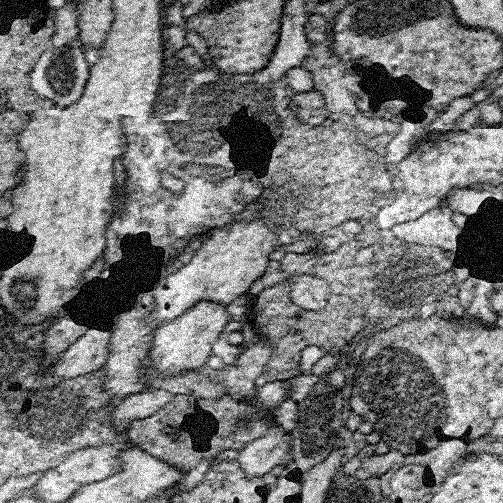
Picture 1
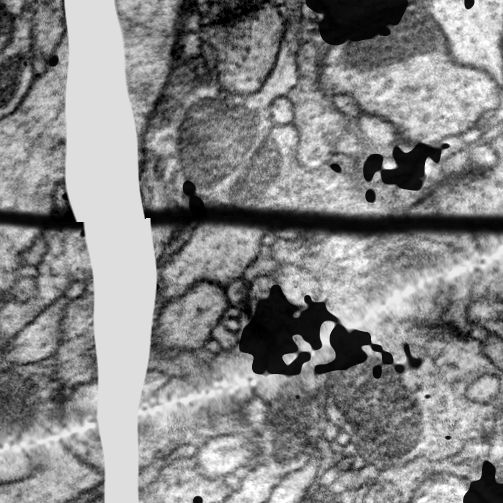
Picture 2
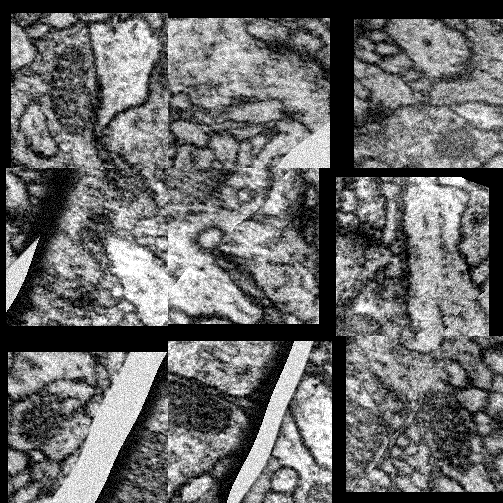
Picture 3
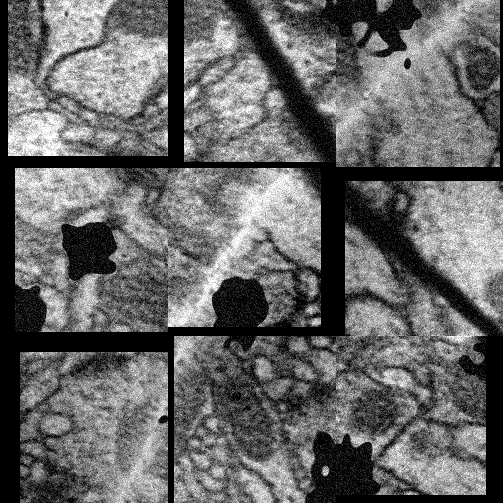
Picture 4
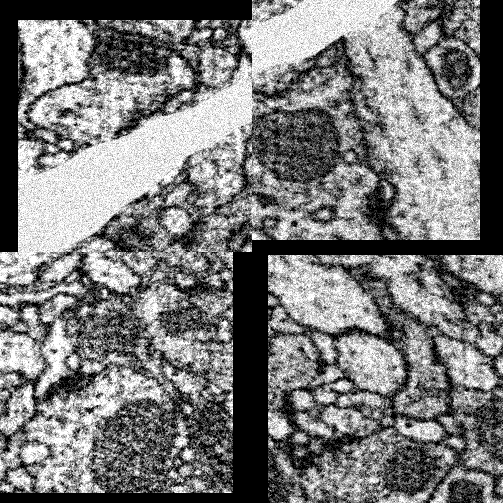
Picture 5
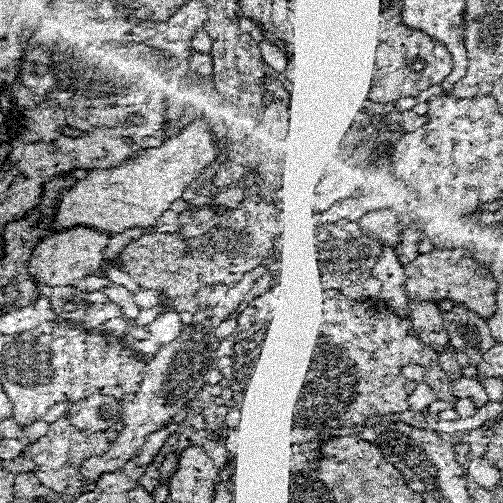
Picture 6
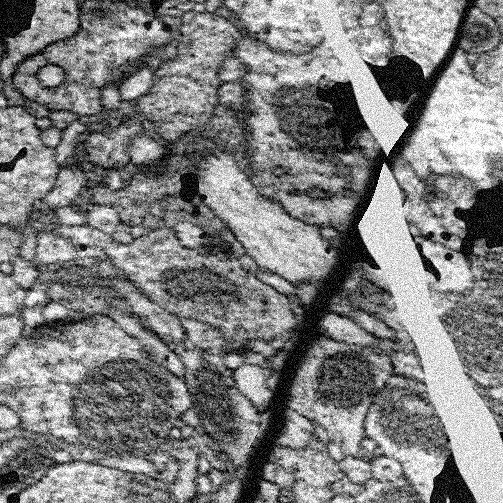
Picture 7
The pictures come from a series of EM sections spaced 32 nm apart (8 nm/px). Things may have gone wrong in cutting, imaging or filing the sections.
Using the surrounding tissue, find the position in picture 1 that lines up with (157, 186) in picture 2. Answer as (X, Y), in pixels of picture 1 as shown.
(147, 163)

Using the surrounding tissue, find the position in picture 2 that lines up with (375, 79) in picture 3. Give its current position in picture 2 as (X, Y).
(241, 358)

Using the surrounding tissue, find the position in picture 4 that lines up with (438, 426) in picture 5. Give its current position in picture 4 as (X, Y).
(405, 373)

